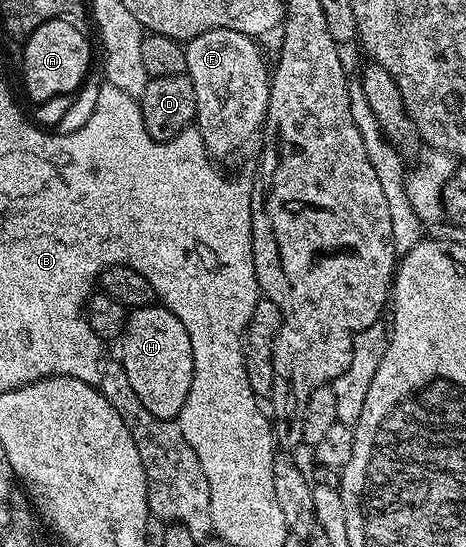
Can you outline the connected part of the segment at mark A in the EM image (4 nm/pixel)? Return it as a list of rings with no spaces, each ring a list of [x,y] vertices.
[[[55,17],[41,23],[22,42],[23,89],[31,101],[51,101],[54,97],[74,94],[89,76],[91,45],[87,37],[74,25],[74,20]]]

